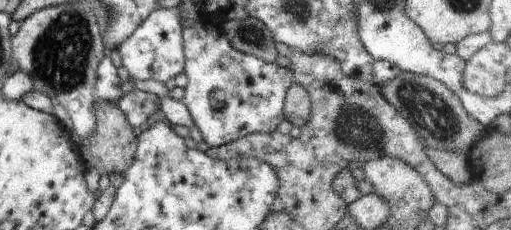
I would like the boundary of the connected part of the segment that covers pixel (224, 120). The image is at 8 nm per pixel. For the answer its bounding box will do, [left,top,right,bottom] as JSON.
[181,19,294,147]

